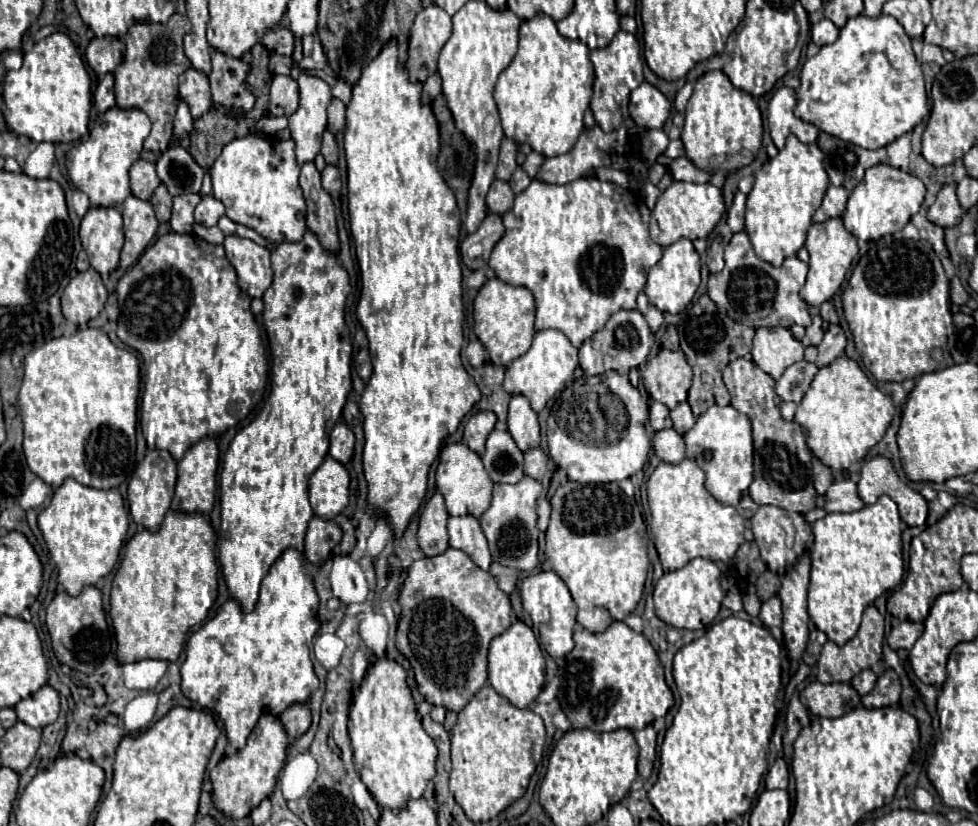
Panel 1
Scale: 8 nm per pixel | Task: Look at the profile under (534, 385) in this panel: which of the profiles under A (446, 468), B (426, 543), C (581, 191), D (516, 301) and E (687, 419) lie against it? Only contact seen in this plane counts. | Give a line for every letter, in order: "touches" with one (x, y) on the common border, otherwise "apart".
A: apart
B: apart
C: touches (560, 332)
D: touches (524, 353)
E: apart

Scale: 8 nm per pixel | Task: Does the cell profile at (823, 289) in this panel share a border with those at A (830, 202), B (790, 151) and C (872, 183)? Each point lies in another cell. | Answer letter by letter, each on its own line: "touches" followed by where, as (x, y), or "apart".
A: touches (827, 220)
B: touches (806, 234)
C: touches (848, 230)

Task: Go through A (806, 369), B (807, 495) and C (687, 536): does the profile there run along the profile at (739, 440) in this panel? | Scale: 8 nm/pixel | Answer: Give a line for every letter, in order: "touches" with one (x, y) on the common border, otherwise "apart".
A: apart
B: touches (751, 439)
C: touches (705, 486)

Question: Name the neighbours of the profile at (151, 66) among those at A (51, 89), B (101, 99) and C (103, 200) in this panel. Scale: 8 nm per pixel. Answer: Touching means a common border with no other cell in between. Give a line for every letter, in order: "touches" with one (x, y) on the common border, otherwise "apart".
A: apart
B: touches (113, 89)
C: touches (146, 116)

